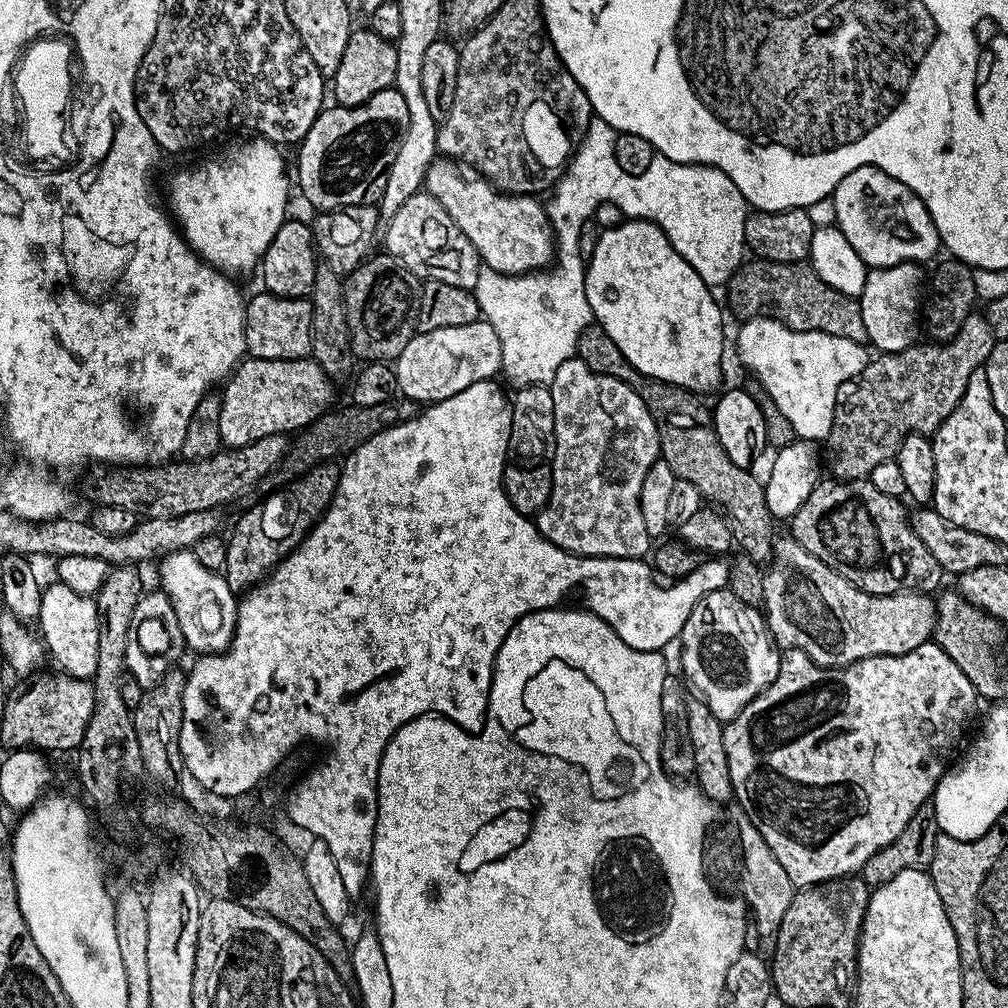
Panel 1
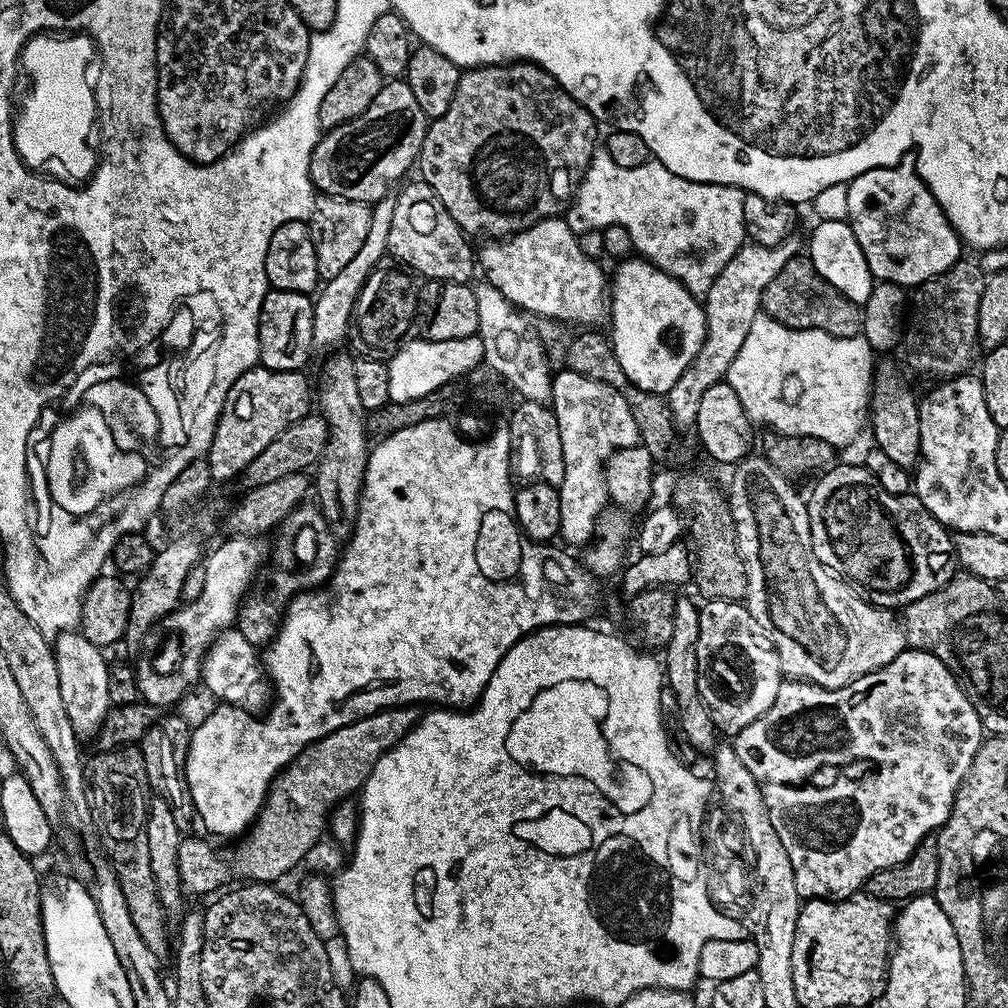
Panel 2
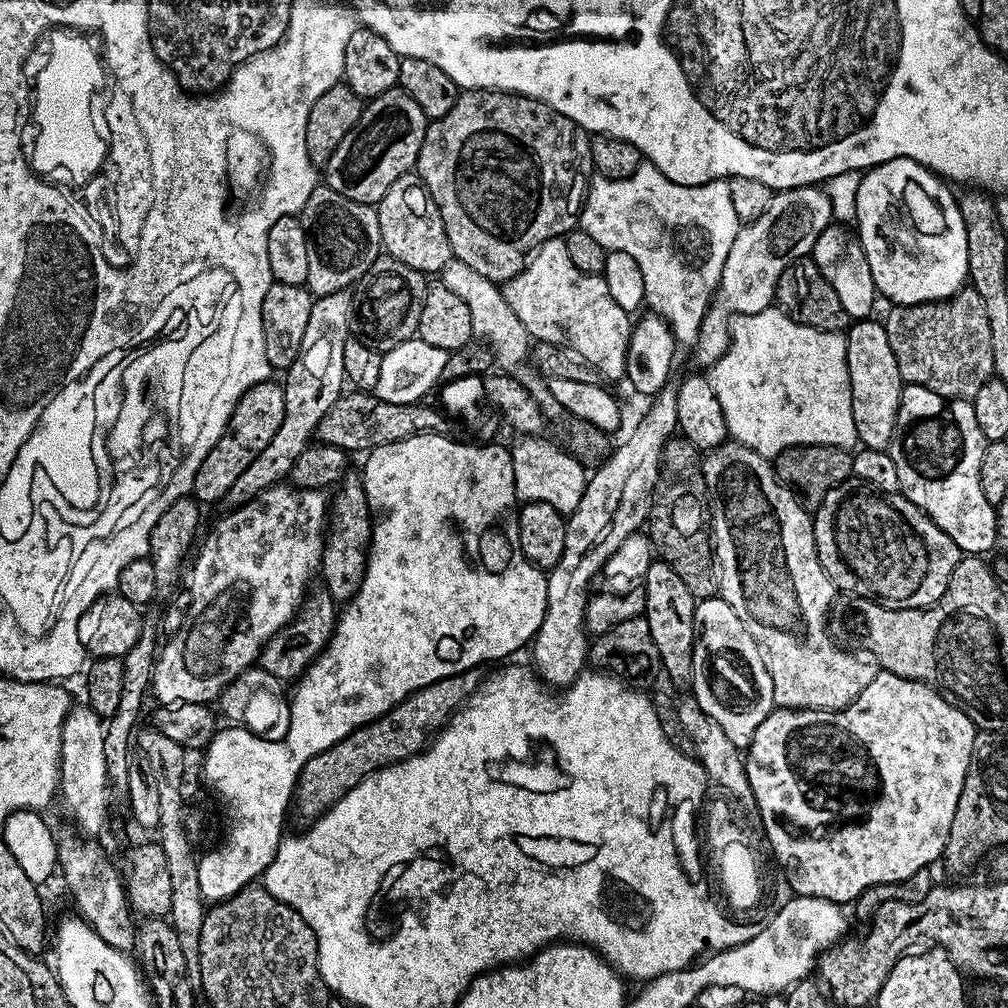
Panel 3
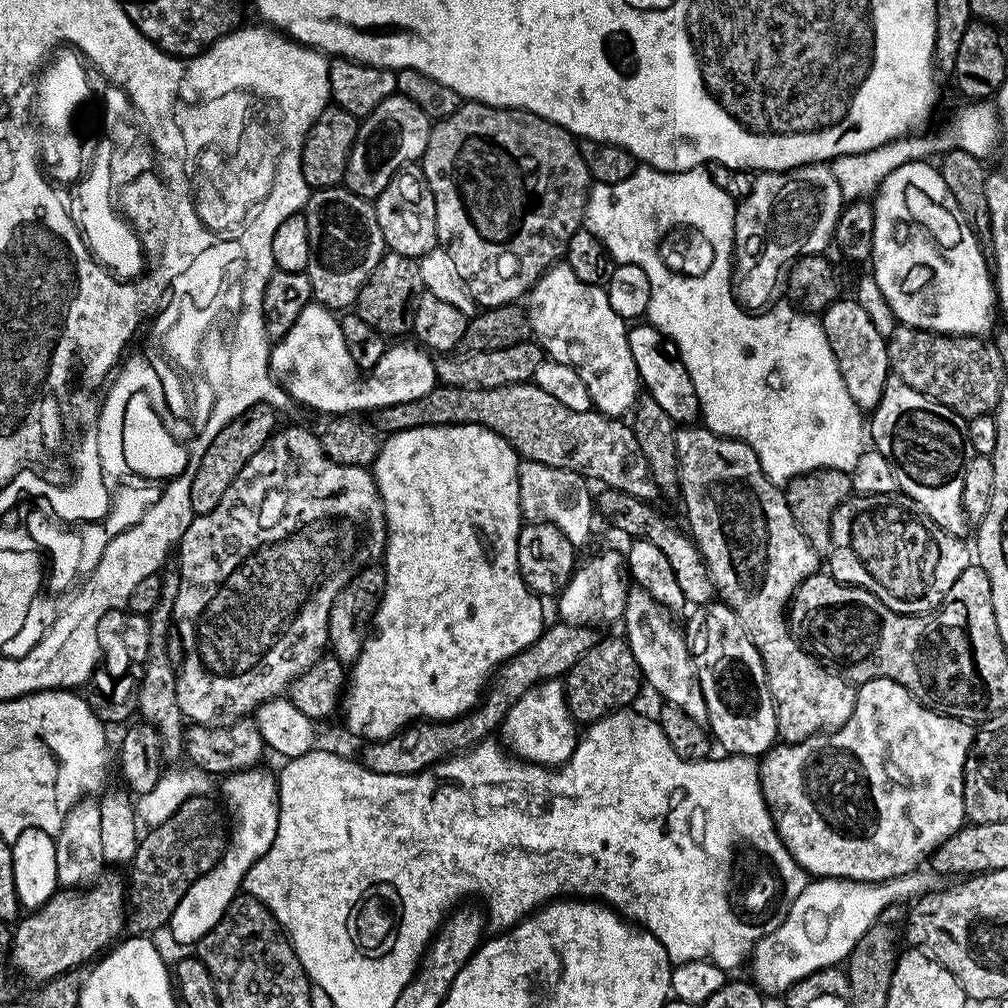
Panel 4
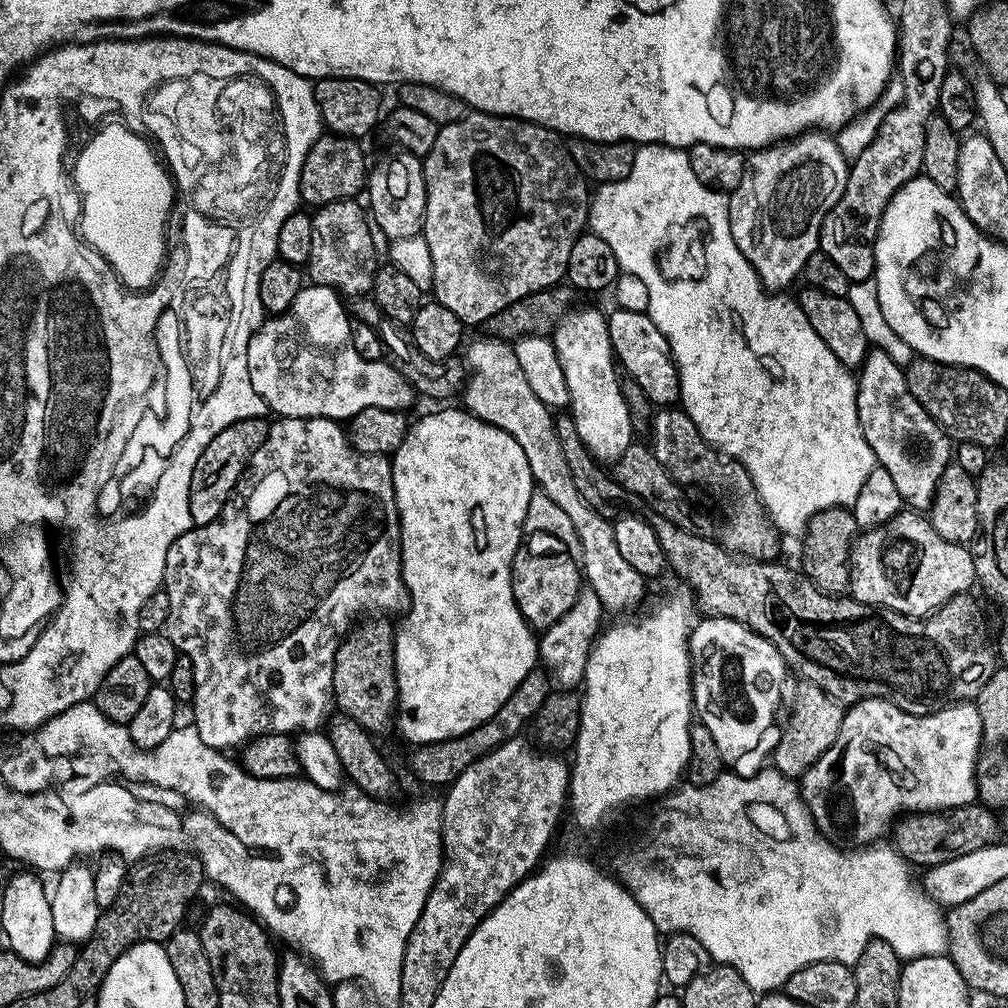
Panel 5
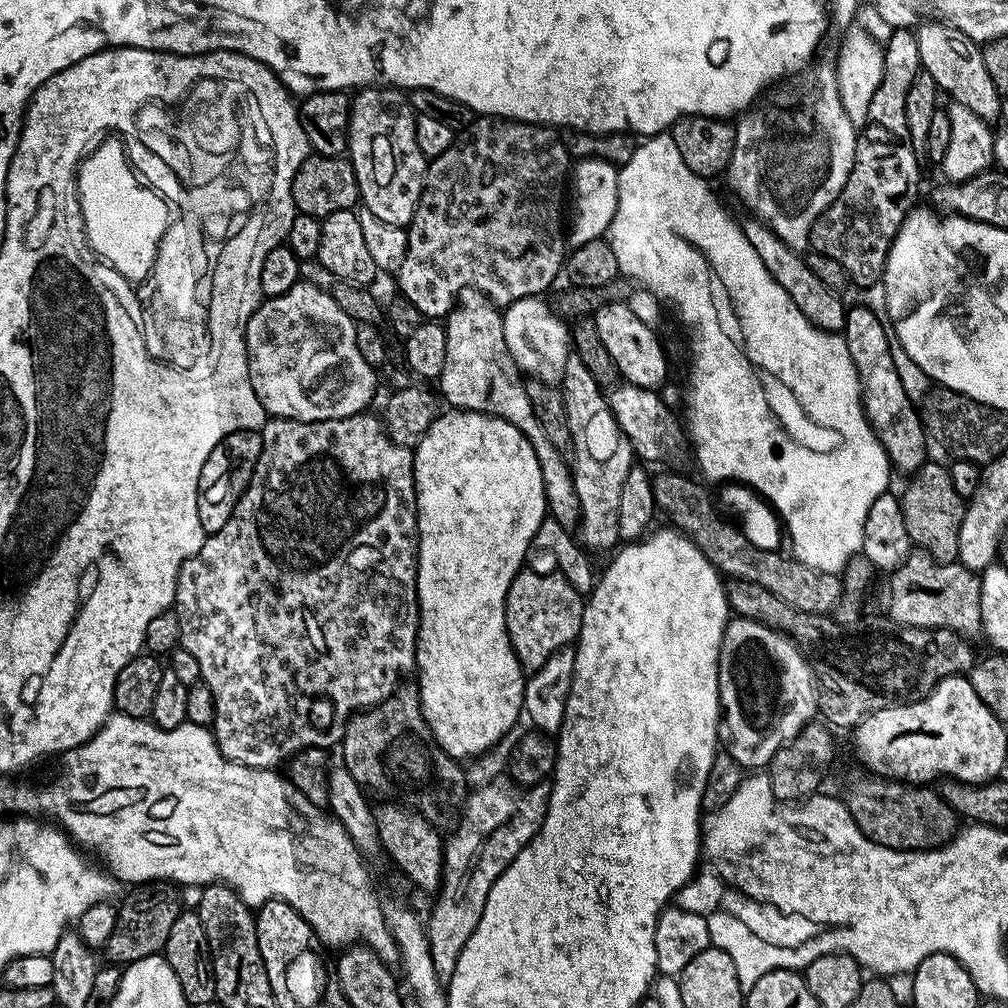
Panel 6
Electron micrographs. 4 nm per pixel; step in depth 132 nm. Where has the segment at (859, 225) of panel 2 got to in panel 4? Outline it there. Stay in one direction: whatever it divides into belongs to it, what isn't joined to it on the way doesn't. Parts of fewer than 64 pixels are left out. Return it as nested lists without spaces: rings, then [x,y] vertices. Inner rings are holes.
[[[923,160],[910,161],[906,165],[898,166],[882,183],[874,193],[874,242],[872,243],[872,258],[870,261],[871,275],[878,282],[878,290],[886,298],[890,310],[896,316],[897,321],[911,328],[921,328],[923,332],[940,332],[943,336],[979,336],[988,334],[992,323],[998,320],[998,301],[996,298],[996,285],[993,273],[990,271],[990,260],[982,249],[981,241],[977,240],[976,233],[962,218],[962,210],[958,210],[958,202],[954,202],[954,194],[950,194],[946,182],[942,182],[942,174],[935,163]]]

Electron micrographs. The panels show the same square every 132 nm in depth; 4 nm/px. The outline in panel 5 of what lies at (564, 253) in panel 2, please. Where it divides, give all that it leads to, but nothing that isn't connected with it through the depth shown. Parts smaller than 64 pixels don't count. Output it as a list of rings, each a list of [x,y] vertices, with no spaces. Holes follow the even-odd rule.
[[[579,308],[569,312],[561,320],[550,339],[556,347],[558,362],[562,362],[566,386],[570,386],[570,414],[574,418],[578,438],[582,438],[589,454],[597,462],[608,466],[620,460],[622,454],[626,454],[626,450],[634,442],[634,433],[620,389],[622,376],[618,371],[616,354],[612,351],[607,315],[596,308]]]

